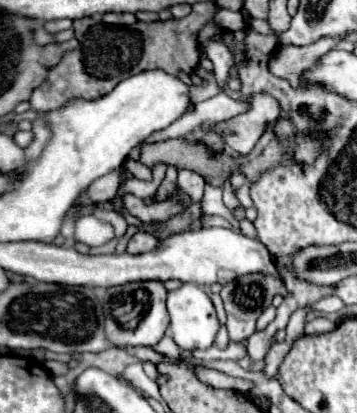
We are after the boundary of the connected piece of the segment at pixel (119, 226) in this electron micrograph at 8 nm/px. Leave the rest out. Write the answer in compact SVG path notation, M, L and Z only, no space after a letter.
M97 207L94 215L102 221L110 223L114 227L117 237L122 237L128 229L126 220L118 212L106 211Z

